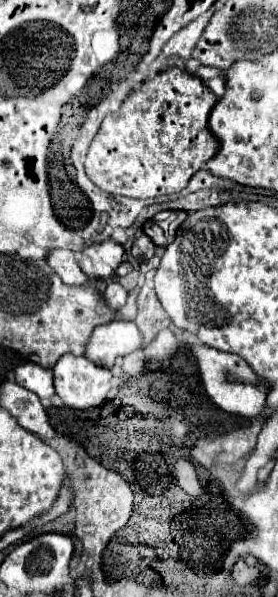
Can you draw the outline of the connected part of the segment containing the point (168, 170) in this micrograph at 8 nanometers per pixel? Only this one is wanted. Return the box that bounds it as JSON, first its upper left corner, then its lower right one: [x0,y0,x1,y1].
[86,67,218,199]

